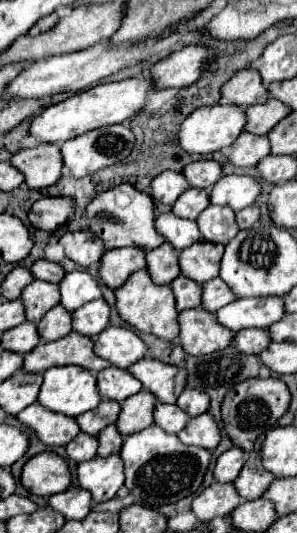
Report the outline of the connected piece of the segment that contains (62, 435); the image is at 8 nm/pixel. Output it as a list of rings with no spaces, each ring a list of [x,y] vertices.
[[[33,403],[31,407],[25,407],[17,415],[17,419],[25,427],[29,427],[39,437],[41,443],[45,443],[49,447],[67,445],[79,433],[79,425],[75,423],[73,417],[51,413],[43,407],[39,407],[37,403]]]

